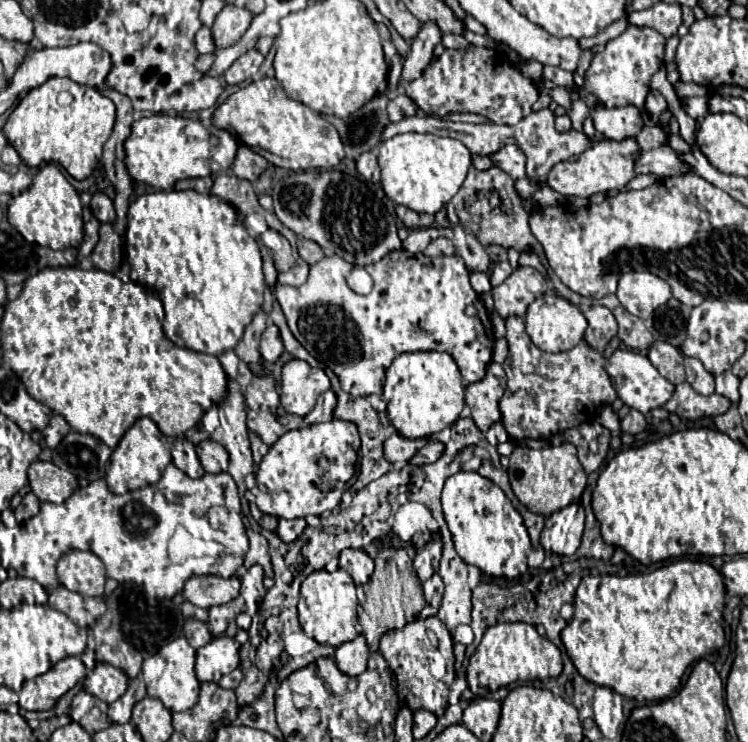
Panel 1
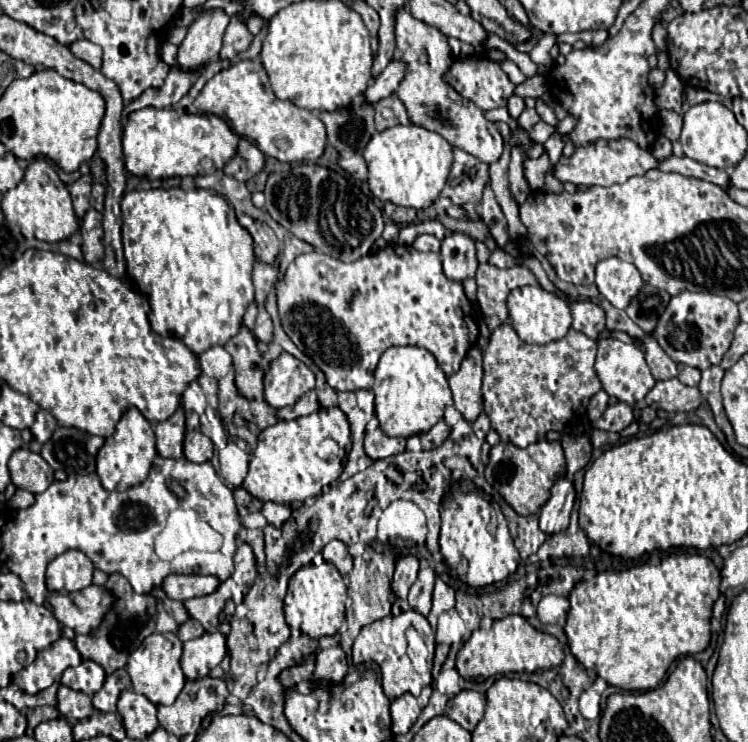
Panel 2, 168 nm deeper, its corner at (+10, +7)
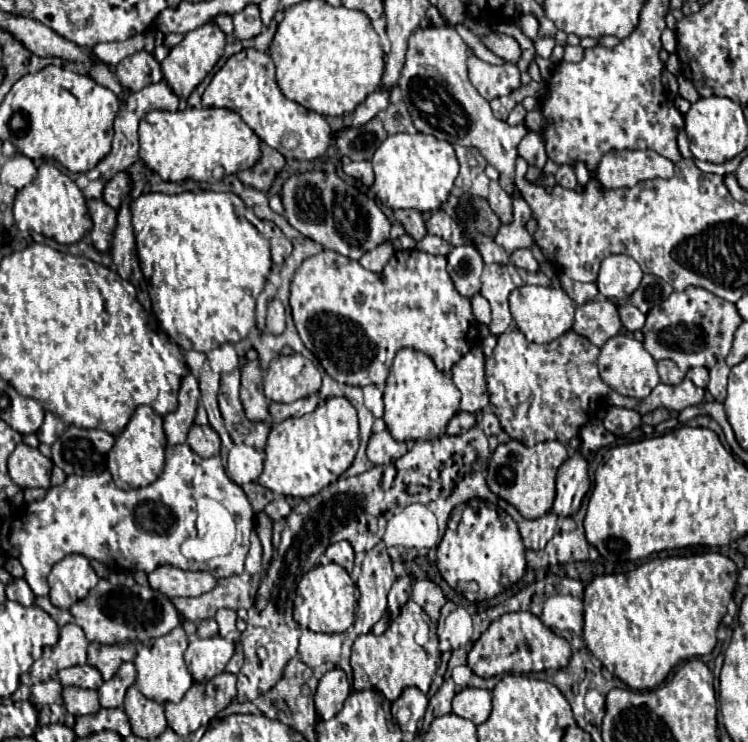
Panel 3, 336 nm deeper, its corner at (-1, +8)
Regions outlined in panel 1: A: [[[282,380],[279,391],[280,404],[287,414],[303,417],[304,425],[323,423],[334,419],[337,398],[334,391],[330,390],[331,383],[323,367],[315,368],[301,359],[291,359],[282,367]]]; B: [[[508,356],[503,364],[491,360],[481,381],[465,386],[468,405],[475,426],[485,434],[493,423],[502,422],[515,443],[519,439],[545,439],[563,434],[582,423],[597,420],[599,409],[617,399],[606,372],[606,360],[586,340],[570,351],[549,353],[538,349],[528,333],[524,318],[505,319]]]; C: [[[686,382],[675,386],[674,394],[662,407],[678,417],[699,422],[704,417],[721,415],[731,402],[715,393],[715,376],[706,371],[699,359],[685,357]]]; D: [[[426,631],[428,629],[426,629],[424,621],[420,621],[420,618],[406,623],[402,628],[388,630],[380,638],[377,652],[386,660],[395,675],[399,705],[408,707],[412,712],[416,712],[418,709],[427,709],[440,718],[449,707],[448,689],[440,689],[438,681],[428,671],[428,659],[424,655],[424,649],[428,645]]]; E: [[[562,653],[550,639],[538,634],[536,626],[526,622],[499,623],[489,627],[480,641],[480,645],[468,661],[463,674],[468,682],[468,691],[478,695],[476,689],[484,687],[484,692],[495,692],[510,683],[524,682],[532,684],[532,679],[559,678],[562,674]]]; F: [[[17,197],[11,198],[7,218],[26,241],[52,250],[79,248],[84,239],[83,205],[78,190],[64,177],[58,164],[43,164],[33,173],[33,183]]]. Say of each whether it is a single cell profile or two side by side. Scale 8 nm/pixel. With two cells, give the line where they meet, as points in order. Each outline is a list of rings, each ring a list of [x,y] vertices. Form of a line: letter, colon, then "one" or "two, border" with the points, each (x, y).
A: two, border (329, 390), (326, 390), (315, 401), (313, 407), (304, 417)
B: two, border (502, 364), (501, 367), (505, 373), (506, 386), (498, 400), (501, 421)
C: two, border (686, 382), (699, 394), (707, 395), (714, 392)
D: one
E: one
F: one

